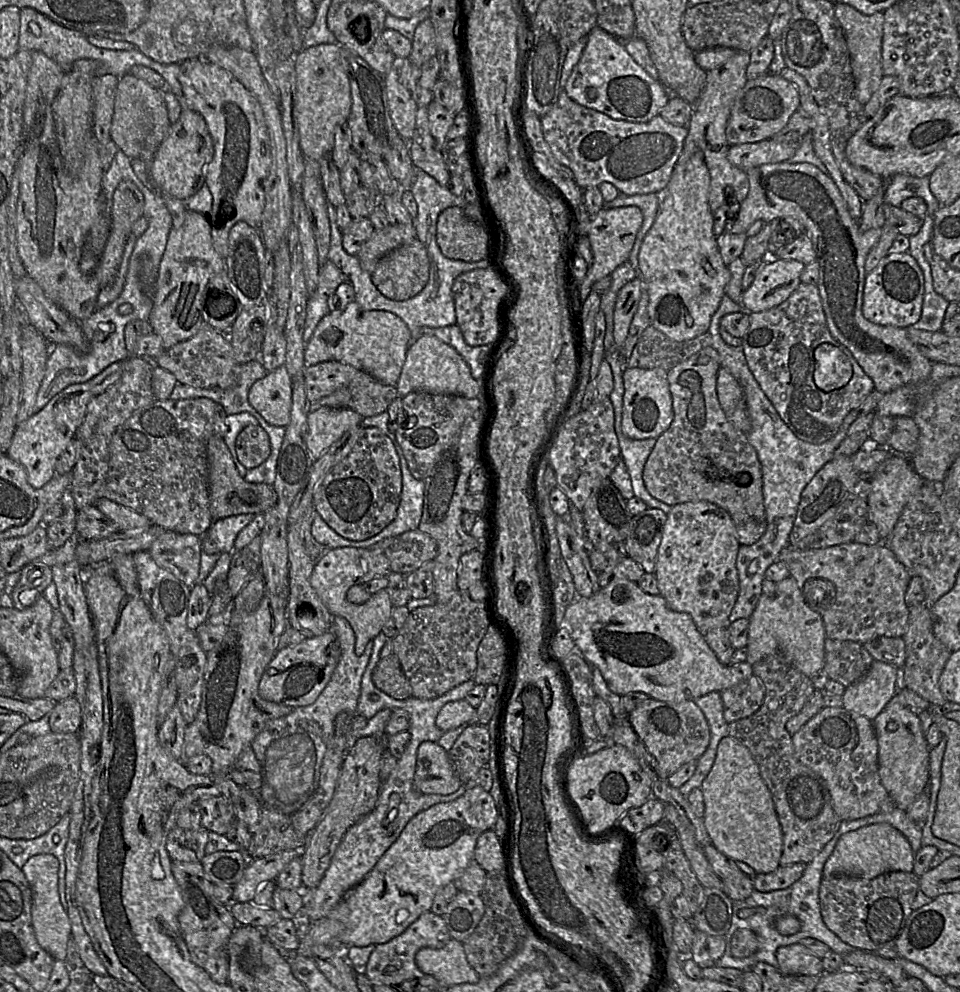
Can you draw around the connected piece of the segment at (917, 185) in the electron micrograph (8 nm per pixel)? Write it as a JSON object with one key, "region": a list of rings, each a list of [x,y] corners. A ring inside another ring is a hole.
{"region":[[[895,175],[885,182],[883,195],[884,202],[895,207],[900,207],[901,203],[909,197],[918,196],[926,202],[929,215],[942,206],[929,189],[929,176]]]}

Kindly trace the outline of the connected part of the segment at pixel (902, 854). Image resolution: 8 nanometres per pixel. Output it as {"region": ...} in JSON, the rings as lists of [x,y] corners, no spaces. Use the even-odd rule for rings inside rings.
{"region":[[[874,824],[843,834],[823,867],[823,878],[846,875],[873,879],[888,872],[912,872],[915,852],[909,841],[889,824]]]}

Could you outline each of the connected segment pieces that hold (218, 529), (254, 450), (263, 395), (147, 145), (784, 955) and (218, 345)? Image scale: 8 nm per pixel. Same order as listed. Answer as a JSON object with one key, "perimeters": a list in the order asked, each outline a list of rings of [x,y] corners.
{"perimeters":[[[[240,514],[214,520],[205,535],[208,535],[218,546],[220,552],[232,553],[237,535],[254,518],[254,514]]],[[[240,412],[228,415],[225,419],[228,427],[223,439],[229,447],[233,459],[237,457],[239,463],[248,469],[258,467],[265,462],[271,451],[271,444],[268,434],[258,425],[258,420],[247,412]]],[[[285,366],[278,367],[252,385],[248,401],[268,424],[286,427],[291,419],[292,384]]],[[[131,74],[119,77],[110,129],[110,138],[119,150],[130,158],[151,159],[170,128],[163,92]]],[[[791,944],[777,949],[778,970],[783,975],[816,975],[824,973],[822,958],[802,944]]],[[[204,327],[193,337],[165,350],[155,360],[155,366],[175,375],[178,383],[196,388],[227,389],[234,386],[238,378],[238,366],[241,365],[226,333]]]]}

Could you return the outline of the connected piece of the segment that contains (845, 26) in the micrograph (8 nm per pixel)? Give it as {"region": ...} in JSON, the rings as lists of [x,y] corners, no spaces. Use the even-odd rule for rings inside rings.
{"region":[[[835,2],[835,17],[838,20],[847,42],[850,63],[855,81],[855,96],[861,104],[866,104],[879,88],[884,76],[882,67],[882,38],[884,13],[865,15],[852,6]]]}

